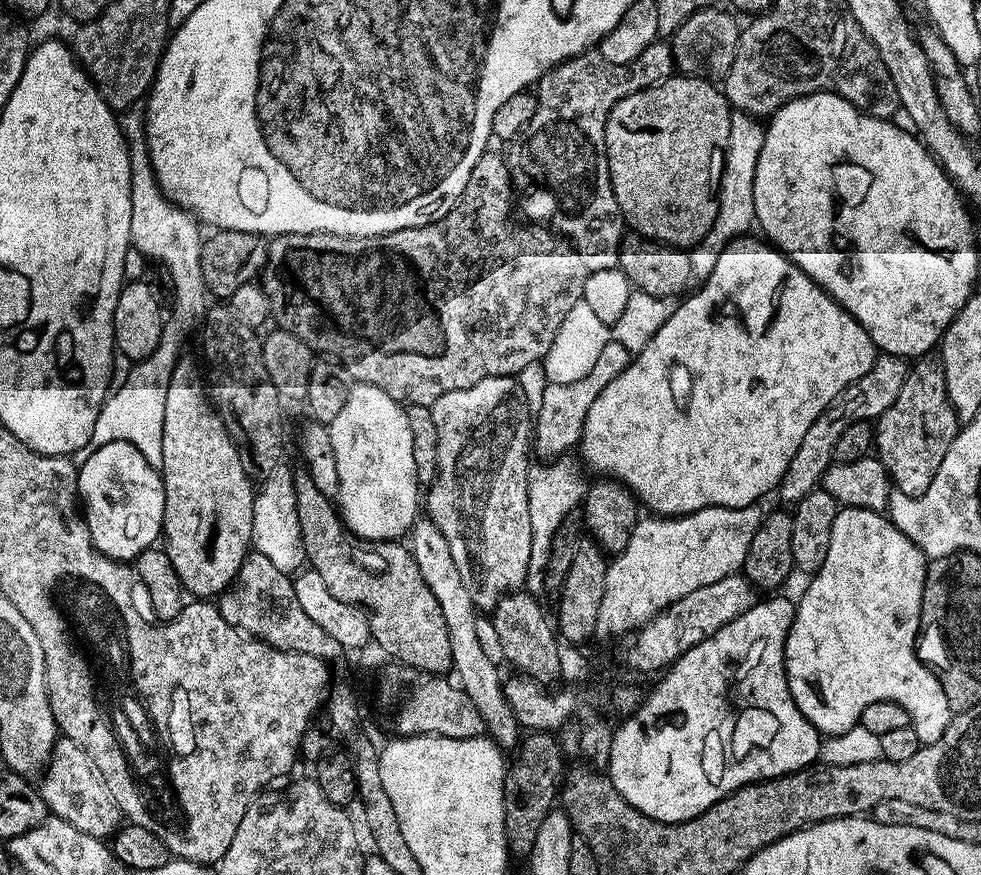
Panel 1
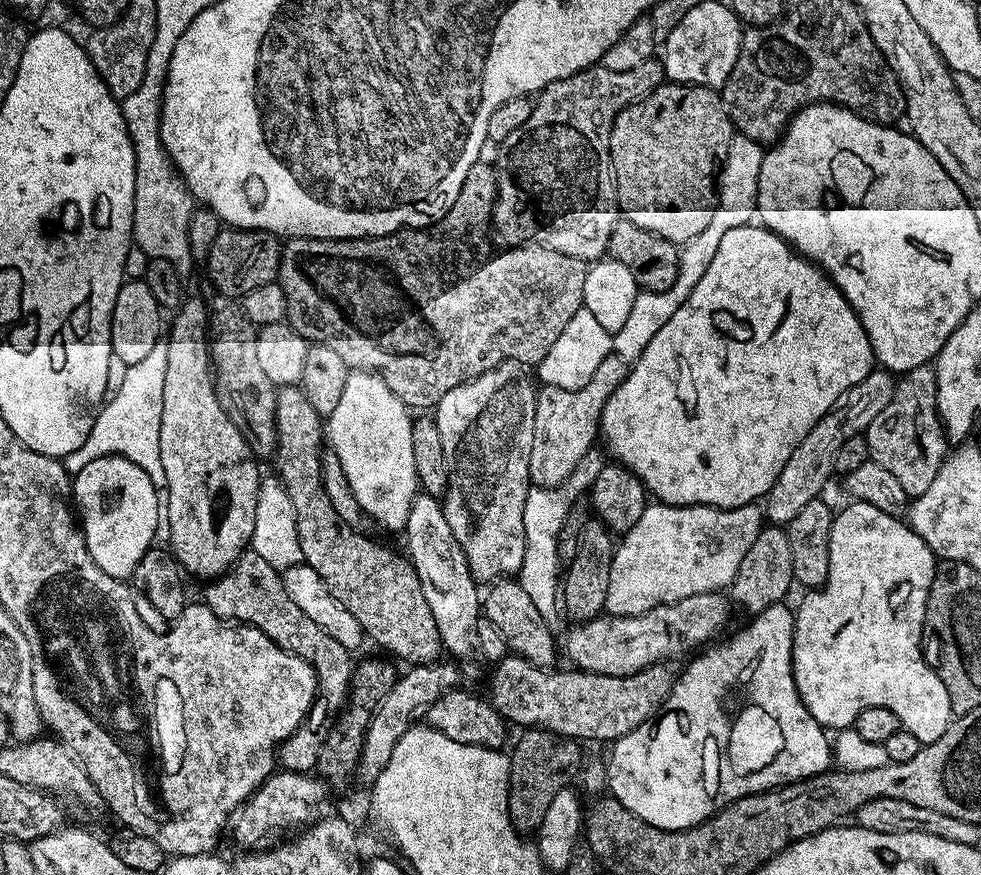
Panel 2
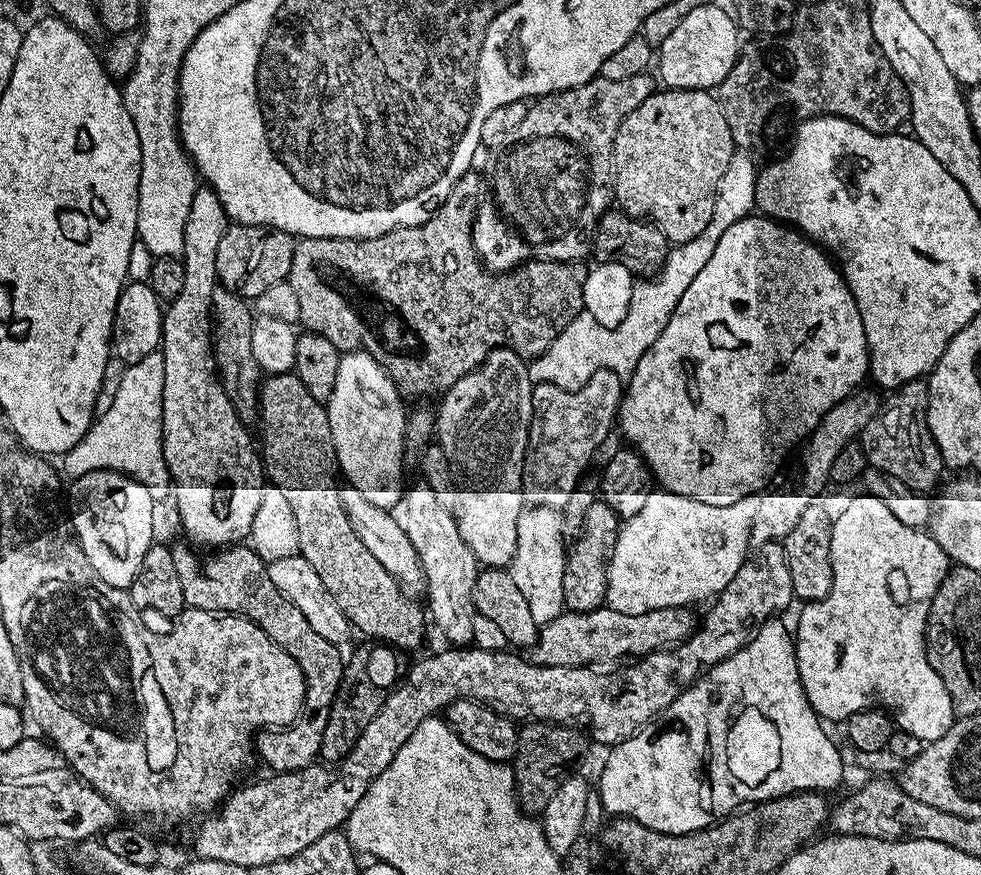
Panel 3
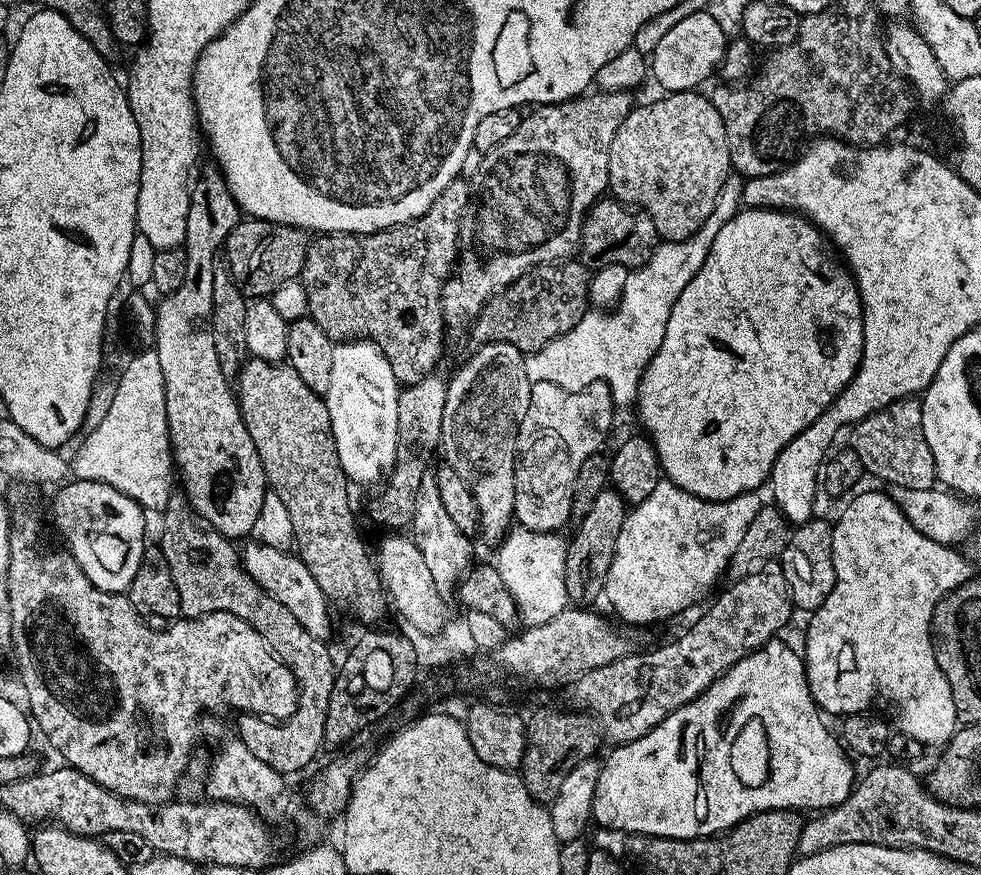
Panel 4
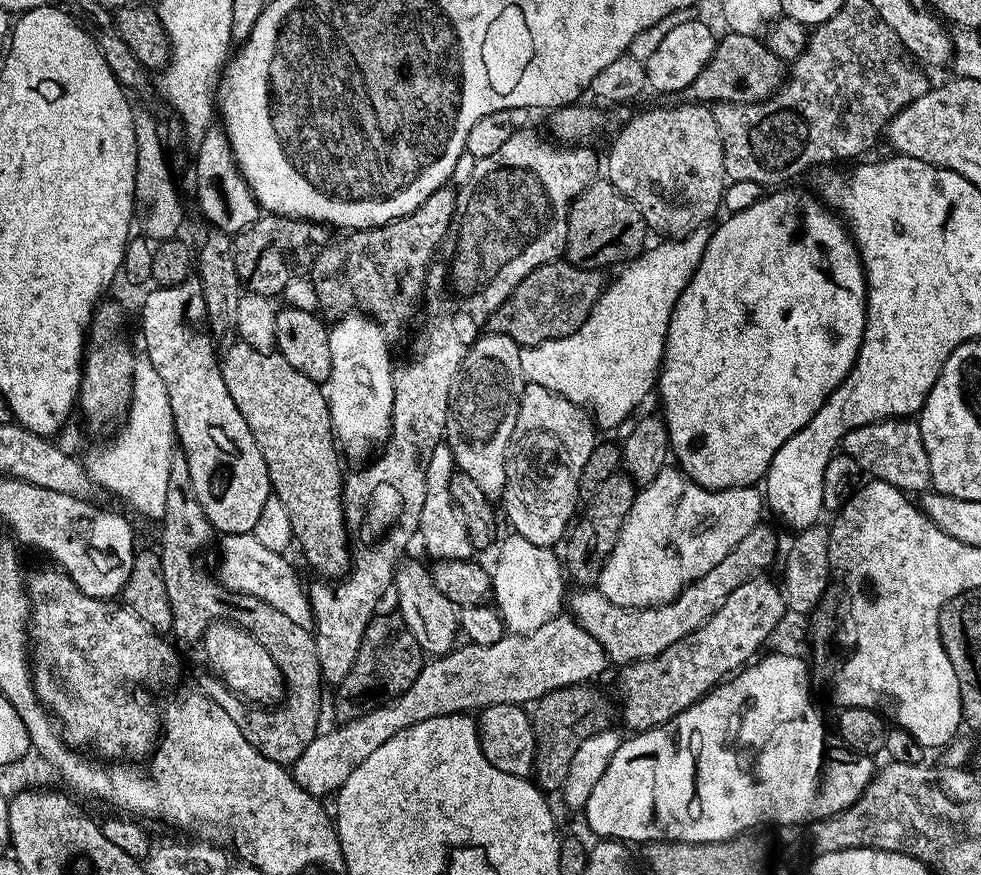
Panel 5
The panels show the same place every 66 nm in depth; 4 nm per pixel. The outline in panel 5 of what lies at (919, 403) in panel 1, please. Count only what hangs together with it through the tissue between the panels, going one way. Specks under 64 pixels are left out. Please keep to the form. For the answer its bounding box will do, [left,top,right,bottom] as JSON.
[842,419,932,494]

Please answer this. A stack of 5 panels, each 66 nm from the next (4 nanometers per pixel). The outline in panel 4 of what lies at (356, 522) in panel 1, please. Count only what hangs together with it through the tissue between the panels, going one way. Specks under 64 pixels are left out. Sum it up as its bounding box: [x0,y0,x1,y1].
[323,338,402,485]

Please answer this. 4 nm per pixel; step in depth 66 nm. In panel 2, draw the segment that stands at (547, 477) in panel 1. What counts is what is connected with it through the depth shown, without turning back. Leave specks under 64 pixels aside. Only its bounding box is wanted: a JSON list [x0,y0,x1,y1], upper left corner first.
[518,454,606,626]

